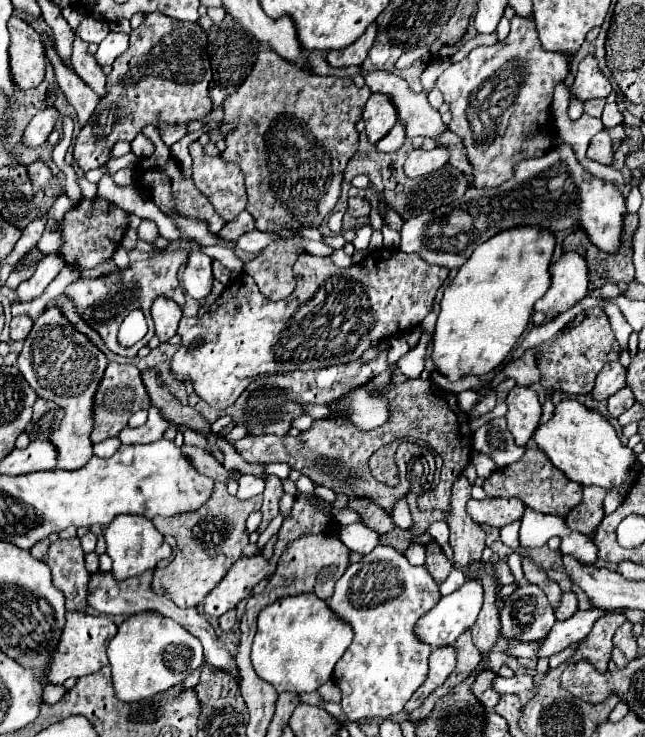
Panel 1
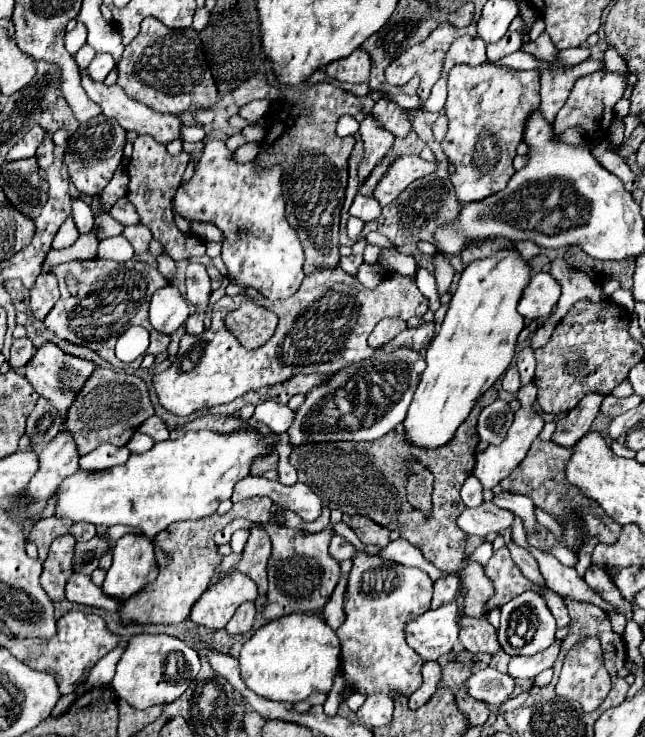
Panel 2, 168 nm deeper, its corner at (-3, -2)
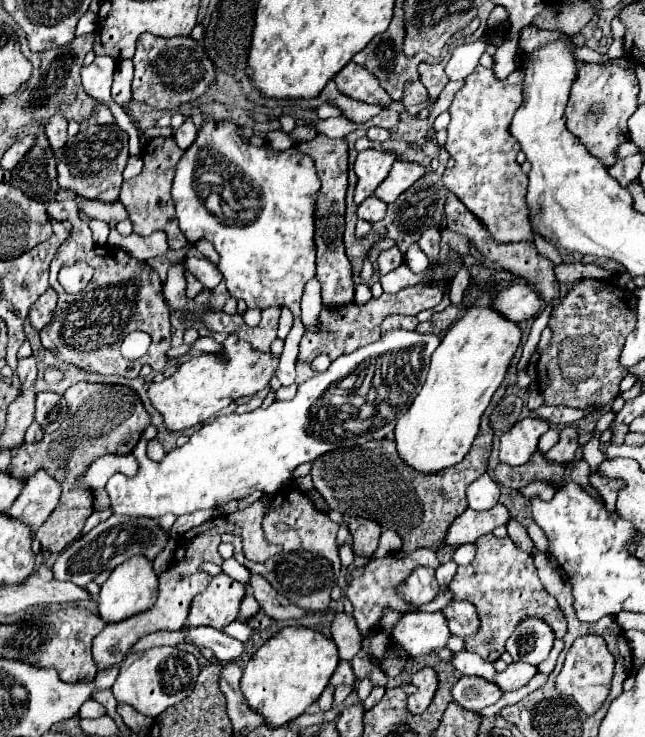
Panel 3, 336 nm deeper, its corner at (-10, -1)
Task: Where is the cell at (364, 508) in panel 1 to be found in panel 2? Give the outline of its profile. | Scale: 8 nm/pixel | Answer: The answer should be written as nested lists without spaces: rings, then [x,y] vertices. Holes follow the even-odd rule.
[[[344,515],[342,521],[354,529],[354,533],[358,535],[358,539],[364,543],[364,545],[378,545],[378,547],[386,547],[388,545],[388,535],[390,531],[376,525],[372,519],[368,517],[360,517],[360,515]]]

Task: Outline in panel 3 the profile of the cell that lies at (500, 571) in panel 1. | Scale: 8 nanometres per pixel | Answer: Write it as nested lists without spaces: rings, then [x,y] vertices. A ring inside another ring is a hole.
[[[485,534],[479,538],[475,560],[469,566],[457,568],[449,590],[455,600],[469,600],[477,608],[481,628],[473,638],[465,638],[465,648],[479,654],[487,662],[495,662],[499,654],[505,652],[505,640],[523,616],[543,616],[557,638],[567,634],[567,620],[557,600],[541,586],[533,558],[527,556],[527,552],[519,552],[509,538],[497,538],[495,534]]]

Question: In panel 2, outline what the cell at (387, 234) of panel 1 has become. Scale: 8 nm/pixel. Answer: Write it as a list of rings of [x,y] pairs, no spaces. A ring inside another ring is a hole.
[[[402,155],[390,165],[386,175],[380,179],[380,183],[374,189],[374,197],[384,207],[390,201],[394,201],[412,181],[430,175],[434,171],[436,171],[436,163],[424,161],[418,155]]]

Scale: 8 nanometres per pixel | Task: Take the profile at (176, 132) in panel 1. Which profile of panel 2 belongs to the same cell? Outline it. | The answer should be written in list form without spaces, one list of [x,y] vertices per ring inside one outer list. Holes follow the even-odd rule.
[[[82,75],[82,87],[86,91],[86,95],[98,103],[102,107],[102,113],[110,119],[116,119],[126,131],[138,131],[138,133],[146,133],[146,135],[152,135],[158,143],[170,143],[172,139],[180,139],[180,129],[182,129],[182,123],[176,115],[166,115],[166,113],[156,113],[152,109],[148,109],[146,105],[142,103],[136,103],[132,97],[128,97],[124,93],[124,89],[120,89],[118,85],[104,85],[104,83],[94,83],[90,81],[86,75]]]

